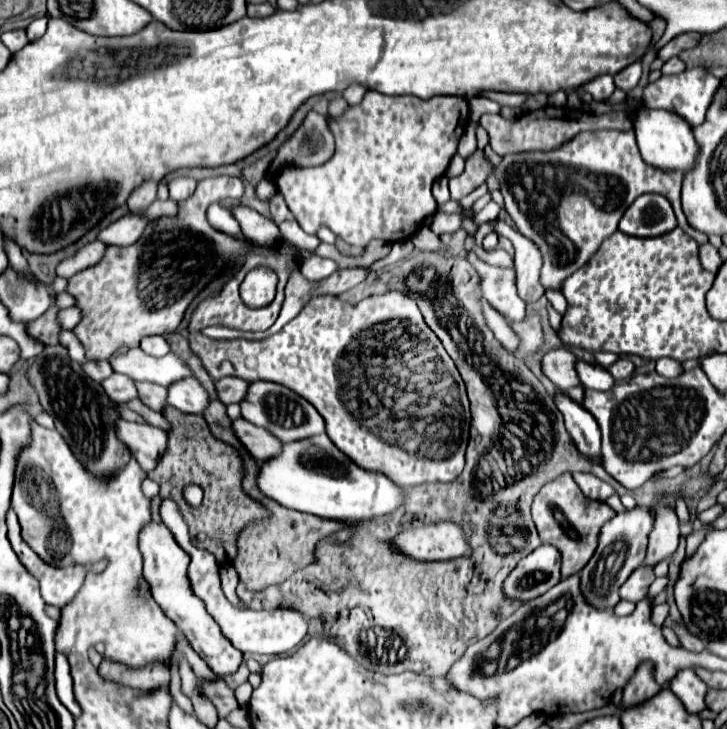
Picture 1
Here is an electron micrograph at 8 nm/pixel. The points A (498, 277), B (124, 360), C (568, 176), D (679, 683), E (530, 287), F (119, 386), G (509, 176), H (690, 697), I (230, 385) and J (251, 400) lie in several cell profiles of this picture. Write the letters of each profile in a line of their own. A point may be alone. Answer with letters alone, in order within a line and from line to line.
A
B
C G
D H
E
F
I
J

